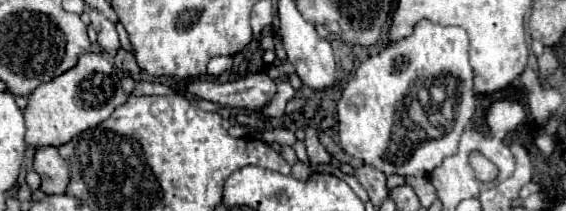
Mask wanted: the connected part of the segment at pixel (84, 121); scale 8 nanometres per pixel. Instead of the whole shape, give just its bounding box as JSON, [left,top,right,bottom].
[25,53,127,147]

